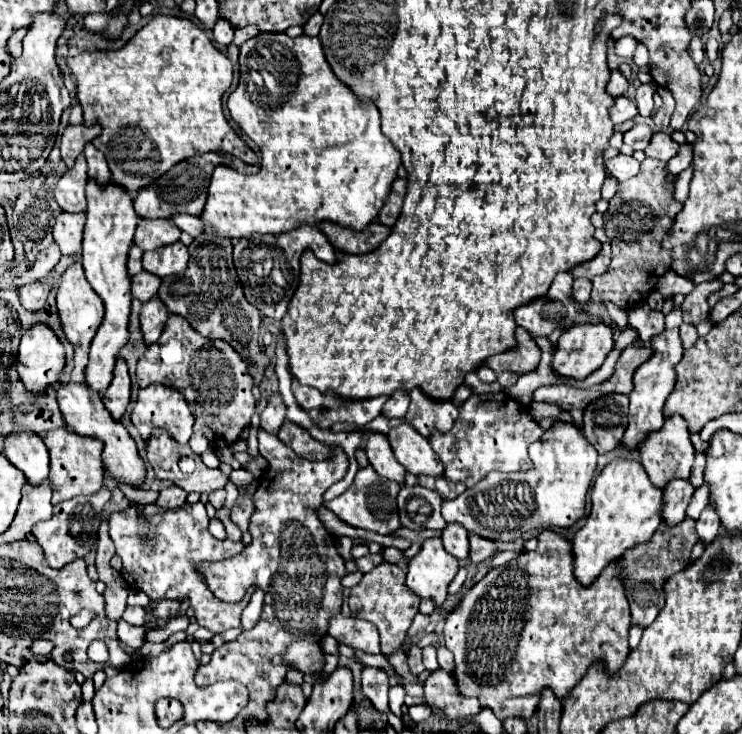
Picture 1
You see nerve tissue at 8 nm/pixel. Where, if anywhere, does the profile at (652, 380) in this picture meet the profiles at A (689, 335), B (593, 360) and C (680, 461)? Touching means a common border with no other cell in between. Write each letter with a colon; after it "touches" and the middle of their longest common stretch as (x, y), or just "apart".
A: touches (679, 336)
B: apart
C: touches (651, 431)

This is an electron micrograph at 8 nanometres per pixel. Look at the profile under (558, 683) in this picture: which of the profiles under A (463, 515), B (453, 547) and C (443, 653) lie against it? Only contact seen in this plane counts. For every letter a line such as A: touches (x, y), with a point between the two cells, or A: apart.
A: touches (546, 528)
B: apart
C: touches (453, 658)

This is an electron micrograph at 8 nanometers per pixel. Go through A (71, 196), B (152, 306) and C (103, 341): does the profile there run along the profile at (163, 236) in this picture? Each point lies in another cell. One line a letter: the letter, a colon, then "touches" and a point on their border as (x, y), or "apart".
A: apart
B: apart
C: touches (135, 231)

